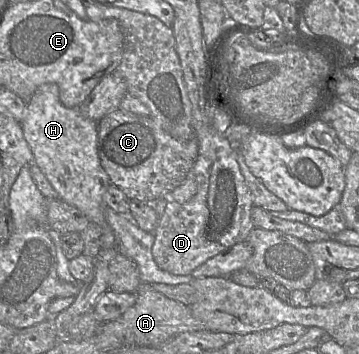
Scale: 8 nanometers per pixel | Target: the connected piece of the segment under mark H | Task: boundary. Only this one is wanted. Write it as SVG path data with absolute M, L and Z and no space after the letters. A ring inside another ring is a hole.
M48 83L40 86L30 101L26 104L24 117L21 121L23 136L28 143L34 163L45 175L58 198L80 210L89 220L103 228L101 250L116 246L116 236L105 220L104 194L111 184L110 179L100 164L97 151L97 121L80 114L78 108L65 107L59 99L59 89L56 84Z

